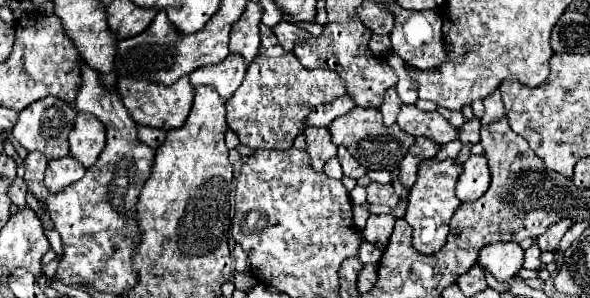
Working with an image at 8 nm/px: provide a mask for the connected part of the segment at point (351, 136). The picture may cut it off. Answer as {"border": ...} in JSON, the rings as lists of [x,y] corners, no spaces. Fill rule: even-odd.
{"border":[[[355,106],[345,116],[335,118],[329,124],[329,132],[331,132],[331,140],[337,146],[345,146],[355,156],[355,160],[359,160],[369,170],[375,170],[375,168],[395,170],[401,164],[401,160],[405,158],[409,146],[415,142],[415,136],[403,132],[397,124],[385,126],[381,122],[379,110],[375,110],[375,108],[357,108]]]}

